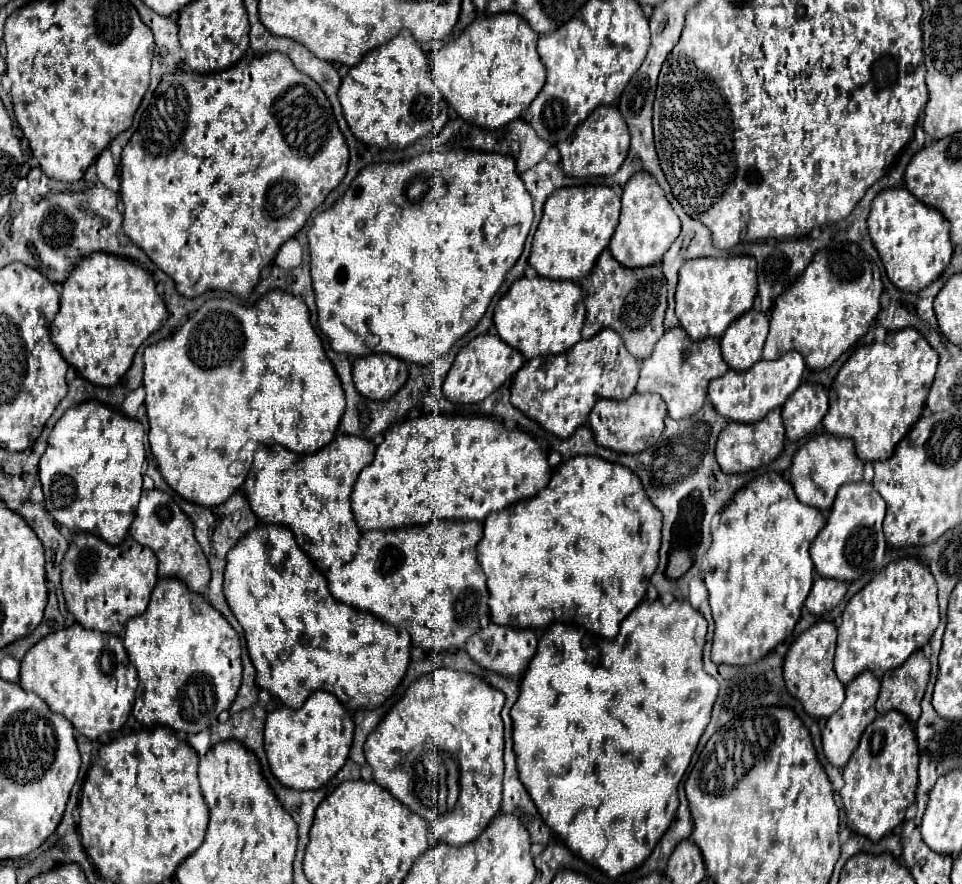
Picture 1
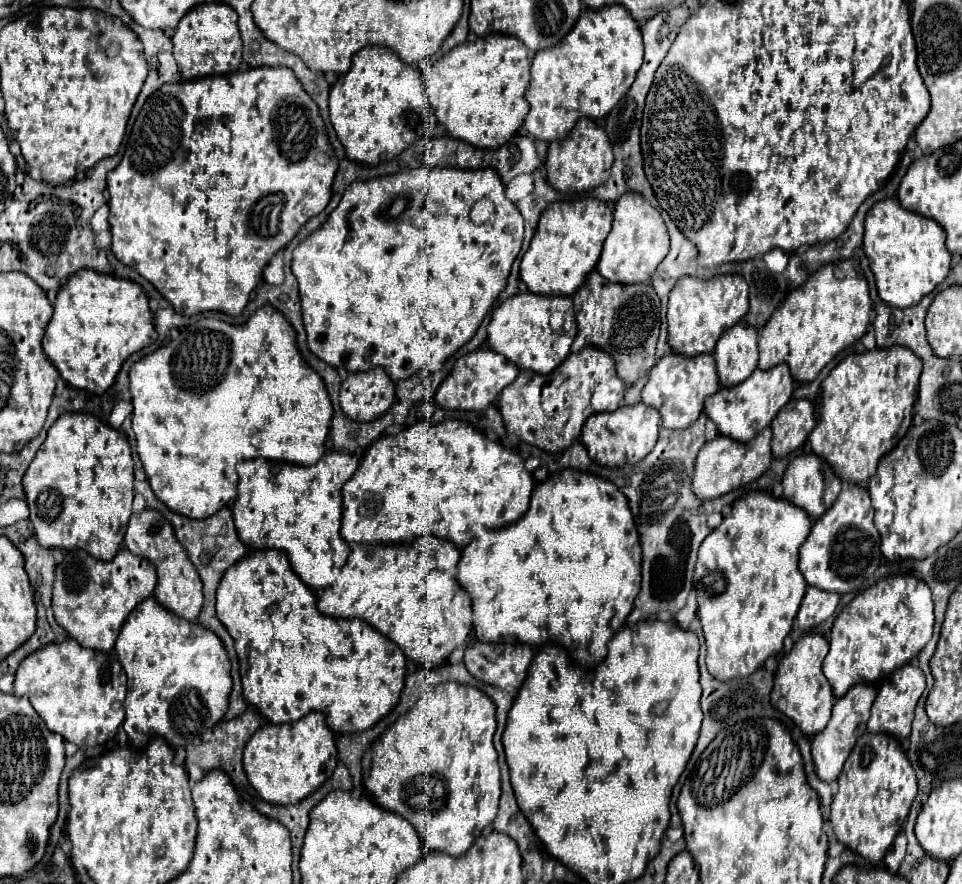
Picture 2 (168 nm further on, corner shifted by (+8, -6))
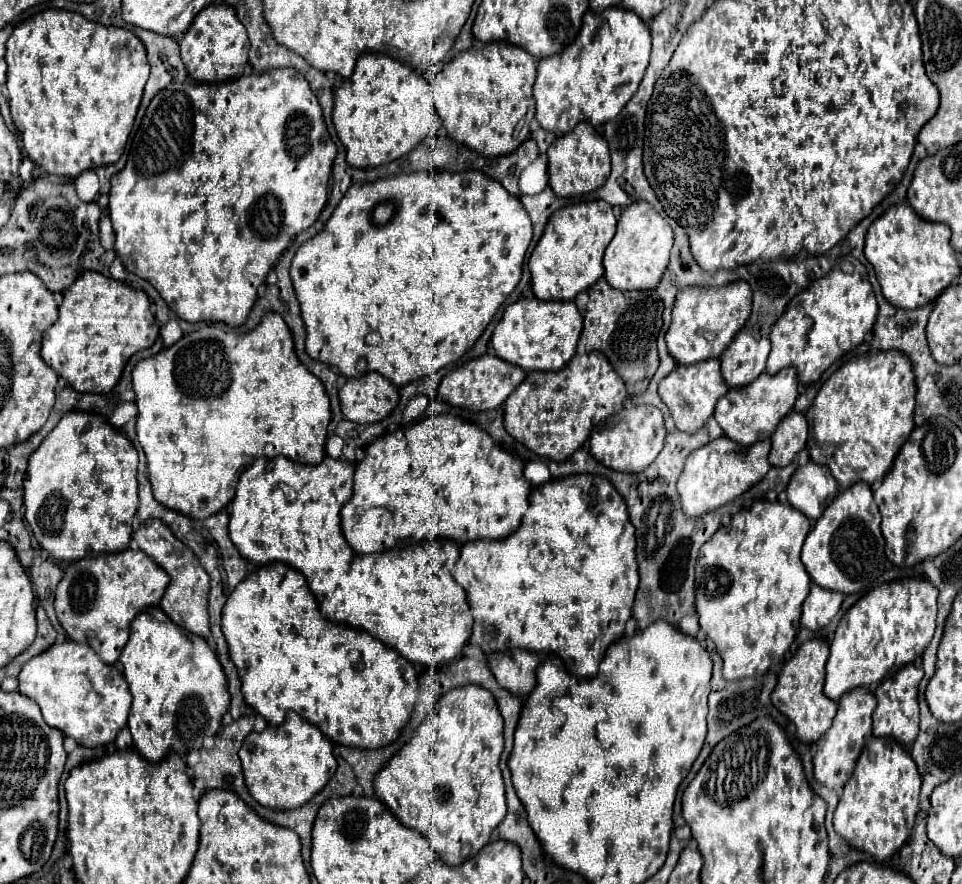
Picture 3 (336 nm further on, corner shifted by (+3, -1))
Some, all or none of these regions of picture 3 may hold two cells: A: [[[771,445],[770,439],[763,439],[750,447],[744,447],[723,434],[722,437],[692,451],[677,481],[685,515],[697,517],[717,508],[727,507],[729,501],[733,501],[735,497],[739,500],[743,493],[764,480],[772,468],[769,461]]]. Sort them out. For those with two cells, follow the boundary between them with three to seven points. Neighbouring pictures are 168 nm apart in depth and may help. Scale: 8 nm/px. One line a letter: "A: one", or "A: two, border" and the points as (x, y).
A: one

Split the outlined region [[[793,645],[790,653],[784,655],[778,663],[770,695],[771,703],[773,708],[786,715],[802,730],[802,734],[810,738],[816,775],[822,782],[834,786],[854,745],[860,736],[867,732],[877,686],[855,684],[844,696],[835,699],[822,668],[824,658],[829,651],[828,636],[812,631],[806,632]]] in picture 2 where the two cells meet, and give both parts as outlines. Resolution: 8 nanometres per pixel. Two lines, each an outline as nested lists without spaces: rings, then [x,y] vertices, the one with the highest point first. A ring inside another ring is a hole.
[[[810,631],[793,645],[790,653],[784,655],[778,663],[770,695],[771,703],[773,708],[786,715],[802,730],[802,734],[812,738],[830,721],[831,708],[835,702],[832,688],[822,668],[824,658],[829,651],[829,639],[828,636]]]
[[[855,684],[848,689],[844,696],[835,699],[831,708],[831,718],[828,724],[811,741],[811,756],[816,775],[822,782],[834,786],[842,773],[844,763],[849,758],[854,745],[860,736],[867,732],[872,703],[876,699],[877,686],[872,684]]]

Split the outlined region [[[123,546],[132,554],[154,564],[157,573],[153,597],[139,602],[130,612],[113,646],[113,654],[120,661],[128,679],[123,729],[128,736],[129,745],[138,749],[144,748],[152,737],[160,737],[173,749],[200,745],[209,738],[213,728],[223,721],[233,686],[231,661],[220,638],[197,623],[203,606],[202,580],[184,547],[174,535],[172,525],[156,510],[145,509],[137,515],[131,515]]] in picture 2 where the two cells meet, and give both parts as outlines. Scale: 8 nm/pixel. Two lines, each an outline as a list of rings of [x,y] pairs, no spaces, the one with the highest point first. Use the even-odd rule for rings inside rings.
[[[145,509],[137,515],[131,515],[123,546],[127,547],[132,554],[145,558],[156,567],[157,583],[153,598],[172,615],[197,623],[203,606],[202,580],[184,547],[174,535],[174,529],[166,517],[152,509]]]
[[[148,597],[124,621],[113,654],[128,679],[123,729],[129,745],[144,748],[152,737],[160,737],[173,749],[200,745],[223,721],[233,680],[231,661],[214,632],[172,615]]]

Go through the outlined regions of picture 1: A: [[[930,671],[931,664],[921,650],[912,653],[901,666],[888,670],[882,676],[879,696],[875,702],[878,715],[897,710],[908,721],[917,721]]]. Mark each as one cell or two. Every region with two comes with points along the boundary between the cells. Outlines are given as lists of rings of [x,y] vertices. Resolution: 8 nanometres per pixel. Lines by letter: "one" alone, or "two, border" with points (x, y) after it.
A: one

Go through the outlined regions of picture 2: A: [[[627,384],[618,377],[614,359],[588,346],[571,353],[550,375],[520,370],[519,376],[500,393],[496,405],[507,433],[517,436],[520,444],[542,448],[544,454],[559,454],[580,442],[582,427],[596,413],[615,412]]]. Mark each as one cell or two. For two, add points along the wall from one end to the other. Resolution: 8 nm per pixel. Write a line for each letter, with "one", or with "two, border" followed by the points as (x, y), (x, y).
A: one

